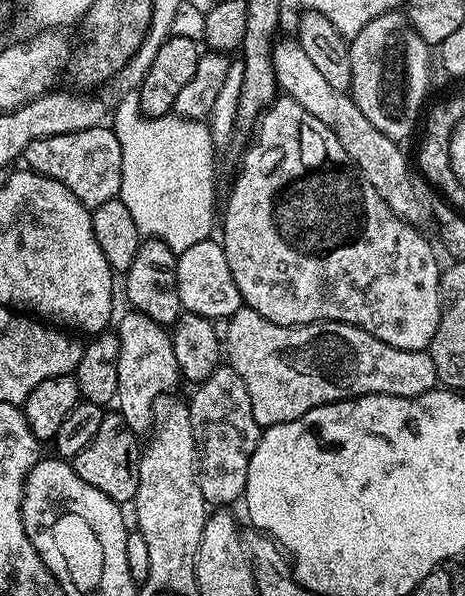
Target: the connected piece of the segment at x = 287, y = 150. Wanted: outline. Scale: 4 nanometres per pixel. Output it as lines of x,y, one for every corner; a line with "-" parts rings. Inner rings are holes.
278,96
274,98
272,106
261,111
259,121
256,123
257,139
245,150
241,158
241,171
233,182
233,191
225,202
225,223
220,223
220,241
225,248
227,264
231,268
231,277
235,279
235,288
239,288
242,303
250,306
263,320
271,320
271,324
280,326
306,326
312,322
346,322
352,326
363,328
375,340
383,340
383,344
391,344
391,348
404,350
428,350
435,332
439,328
441,319
441,272
442,263
437,263
437,254
433,251
431,243
427,242
420,229
414,228
404,222
371,188
371,184
361,174
361,169
350,162
347,152
343,152
343,144
316,116
311,116
303,104
295,100

